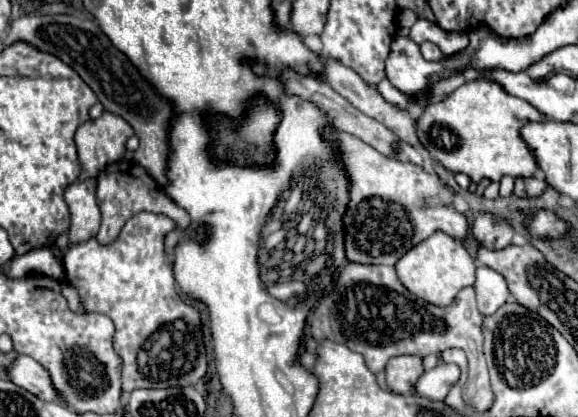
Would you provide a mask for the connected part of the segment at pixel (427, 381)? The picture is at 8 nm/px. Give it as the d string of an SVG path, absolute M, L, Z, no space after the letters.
M438 363L434 369L422 373L422 377L416 381L416 391L420 397L426 397L430 401L444 401L458 377L460 369L456 365Z

